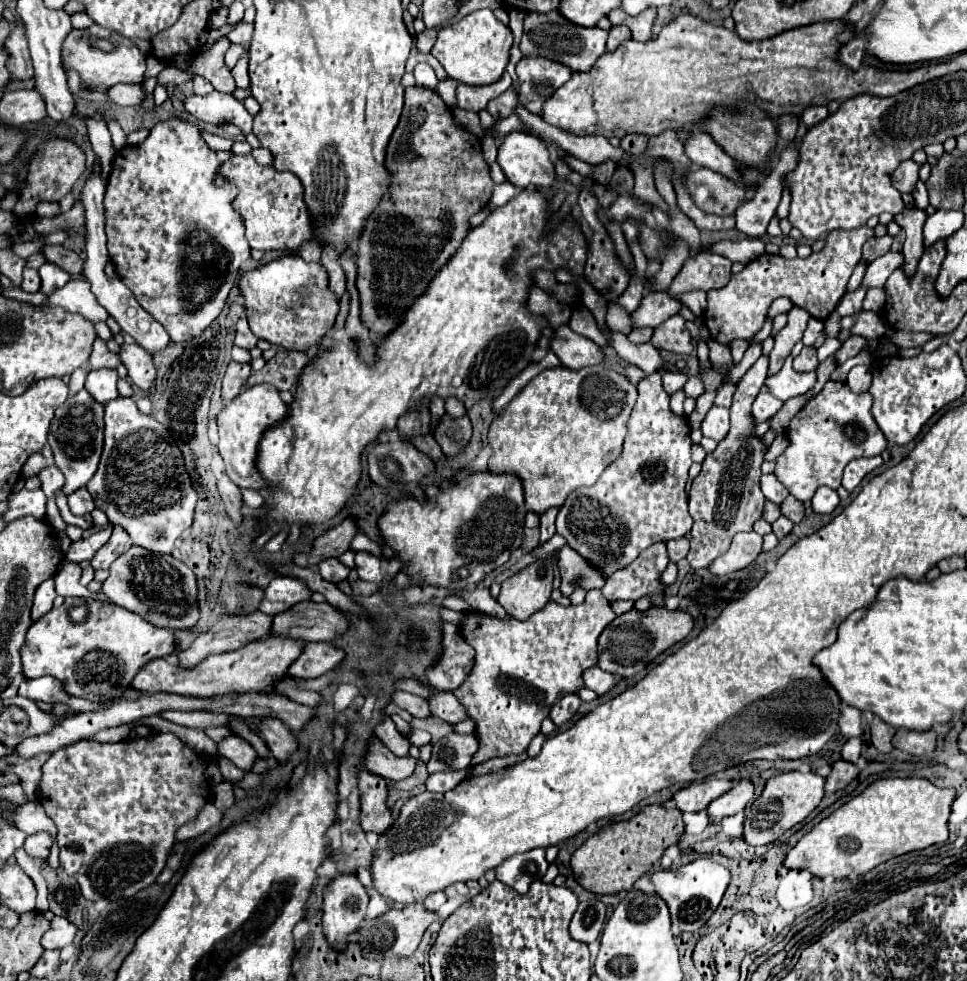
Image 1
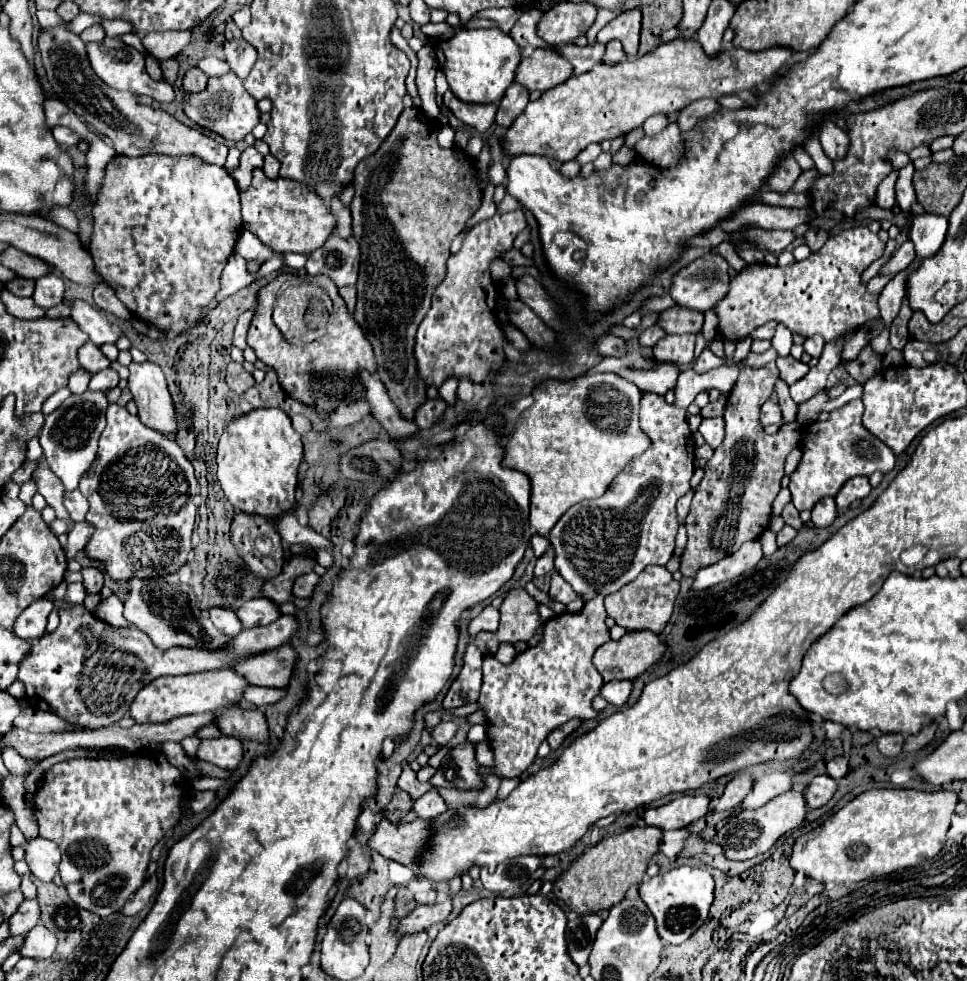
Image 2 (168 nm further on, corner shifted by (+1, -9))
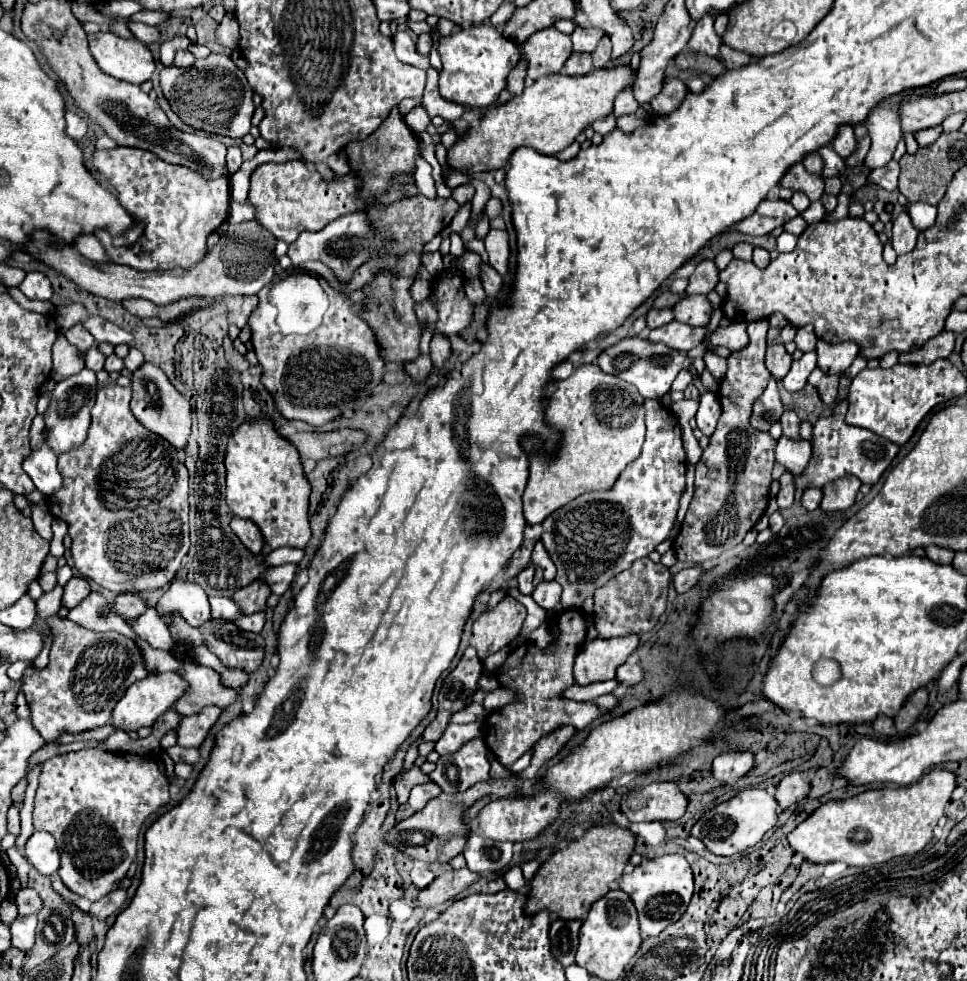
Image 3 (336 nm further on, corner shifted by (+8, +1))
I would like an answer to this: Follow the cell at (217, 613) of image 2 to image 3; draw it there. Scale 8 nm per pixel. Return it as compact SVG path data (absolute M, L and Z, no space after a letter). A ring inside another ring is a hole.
M183 580L173 582L173 586L159 600L157 610L159 612L177 610L191 626L199 626L211 618L209 600L207 600L205 590L197 584L183 582Z

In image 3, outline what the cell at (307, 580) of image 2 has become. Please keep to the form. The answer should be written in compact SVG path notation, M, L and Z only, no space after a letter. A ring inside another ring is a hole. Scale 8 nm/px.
M283 564L283 566L277 566L277 568L269 568L269 570L265 570L263 578L269 582L271 592L281 596L283 592L289 590L295 572L297 572L297 564Z

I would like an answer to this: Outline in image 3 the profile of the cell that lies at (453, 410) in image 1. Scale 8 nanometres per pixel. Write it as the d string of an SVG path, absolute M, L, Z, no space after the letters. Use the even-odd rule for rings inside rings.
M435 336L431 340L431 362L435 368L443 368L451 356L451 344L445 336Z

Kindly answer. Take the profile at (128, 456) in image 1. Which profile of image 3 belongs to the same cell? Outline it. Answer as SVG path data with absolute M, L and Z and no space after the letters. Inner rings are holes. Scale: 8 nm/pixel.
M107 382L99 388L97 392L97 402L93 406L93 414L91 414L91 428L89 428L89 436L85 440L85 444L77 450L71 450L69 454L61 454L59 456L59 472L65 480L65 486L57 492L53 492L49 496L49 506L51 506L51 514L57 518L63 518L69 526L69 536L73 540L71 544L71 556L75 562L75 568L79 570L79 574L83 574L85 578L97 582L101 588L113 590L113 592L123 592L123 590L147 590L147 588L161 588L167 582L171 582L177 574L177 570L181 568L181 560L183 556L189 552L189 472L185 468L185 464L179 460L179 450L175 446L171 446L169 442L165 442L165 438L153 434L151 430L147 430L129 410L129 400L131 400L131 388L121 388L115 382Z

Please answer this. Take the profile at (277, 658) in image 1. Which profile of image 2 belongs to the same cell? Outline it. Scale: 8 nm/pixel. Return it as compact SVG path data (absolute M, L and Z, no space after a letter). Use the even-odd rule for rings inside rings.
M220 668L214 672L200 672L200 674L156 678L138 692L136 700L130 706L130 716L136 720L136 724L146 724L146 722L164 724L178 716L216 712L220 708L238 704L242 700L244 688L248 688L248 686L250 684L244 680L244 676L240 676L228 668Z

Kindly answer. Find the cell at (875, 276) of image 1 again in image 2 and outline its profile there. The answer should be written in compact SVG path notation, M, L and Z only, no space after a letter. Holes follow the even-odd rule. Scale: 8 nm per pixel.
M906 240L890 258L890 262L882 268L882 274L896 274L896 272L902 272L906 270L912 260L916 258L916 250L914 250L914 244L912 240Z

